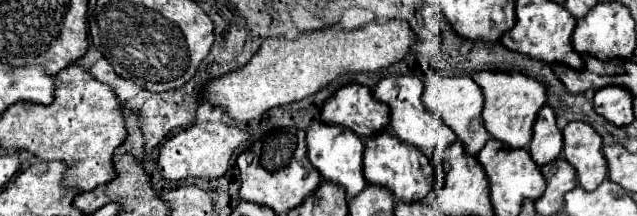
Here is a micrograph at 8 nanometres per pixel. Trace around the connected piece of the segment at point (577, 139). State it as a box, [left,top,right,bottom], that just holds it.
[563,122,609,190]

